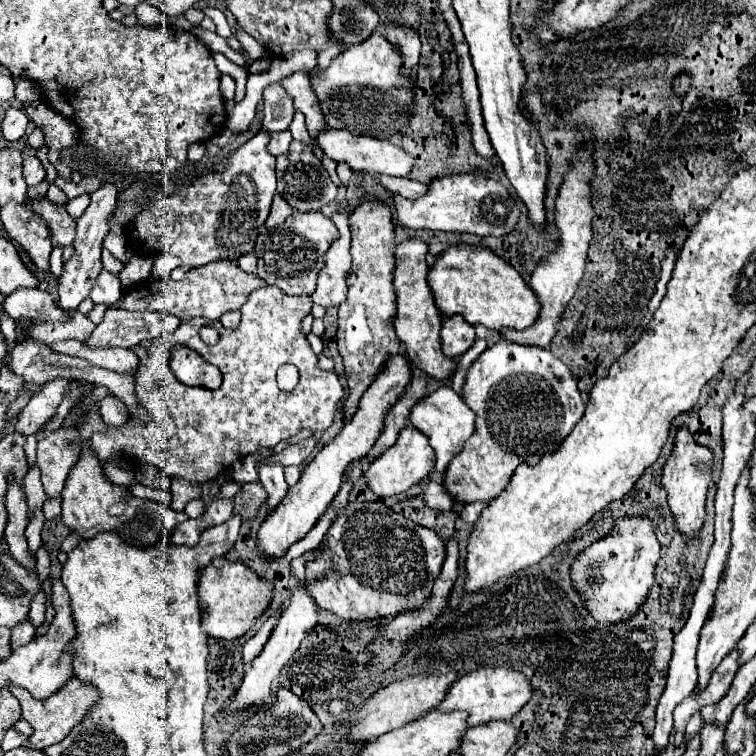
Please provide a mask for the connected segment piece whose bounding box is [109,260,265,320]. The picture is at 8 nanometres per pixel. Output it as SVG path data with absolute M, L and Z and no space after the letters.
M217 260L199 268L193 268L185 274L183 280L175 282L171 278L167 280L155 280L155 282L143 282L127 292L123 292L121 300L115 304L109 304L109 308L123 308L123 310L157 310L157 312L169 312L179 316L181 320L189 320L195 316L205 316L211 320L217 320L227 310L239 310L249 294L257 288L265 286L265 280L257 278L255 274L243 272L235 260Z

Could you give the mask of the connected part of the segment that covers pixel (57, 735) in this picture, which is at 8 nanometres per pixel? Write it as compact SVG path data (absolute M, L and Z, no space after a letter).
M77 678L69 680L53 696L49 696L49 700L37 700L19 686L15 686L15 688L11 686L11 694L21 702L23 718L33 728L33 734L27 738L27 744L25 744L27 748L33 748L33 750L43 750L47 746L53 746L53 744L61 742L69 734L69 730L77 724L77 720L81 720L85 716L85 712L91 708L91 704L97 700L95 688L91 688L89 684L81 684Z

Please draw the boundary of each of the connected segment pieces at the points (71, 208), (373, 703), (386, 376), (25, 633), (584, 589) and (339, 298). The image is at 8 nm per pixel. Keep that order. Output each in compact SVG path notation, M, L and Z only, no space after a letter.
M82 194L77 196L77 198L73 198L73 200L69 200L69 204L67 204L67 212L69 212L73 218L80 218L89 204L90 195Z
M455 672L441 674L441 676L421 676L421 674L411 676L401 682L393 682L385 688L379 688L375 694L365 698L361 704L351 704L349 700L333 700L327 704L327 714L329 714L329 718L341 720L347 724L347 742L365 744L393 728L405 726L411 720L427 714L431 708L435 708L441 702L447 688L455 680L457 680Z
M401 354L391 356L385 370L381 372L381 376L377 376L377 380L361 396L357 412L343 426L341 434L335 436L305 466L299 482L293 488L289 488L289 494L285 496L285 500L281 500L281 504L277 504L273 514L261 524L261 528L257 532L257 550L259 550L259 556L263 560L271 562L275 558L283 558L285 552L289 550L289 546L295 544L297 540L301 540L315 526L315 522L321 518L321 514L327 510L327 506L333 502L335 494L339 492L341 480L345 480L347 466L353 460L365 456L369 452L369 448L373 448L373 444L375 444L375 440L383 428L385 412L399 400L405 386L411 382L409 372L411 372L411 368L409 368L409 360L405 356L401 356Z
M25 620L25 624L21 624L17 628L11 628L11 646L13 648L25 646L33 638L35 638L35 628L33 628L33 624L29 620Z
M641 516L617 520L615 530L603 540L585 548L571 566L571 578L579 590L585 608L599 622L629 620L643 604L649 588L655 584L653 568L659 560L659 542L649 520Z
M337 212L331 220L339 228L339 238L331 244L331 250L327 252L325 268L319 274L317 290L313 292L313 302L321 306L339 306L347 296L347 282L345 274L351 268L351 256L349 256L349 212Z

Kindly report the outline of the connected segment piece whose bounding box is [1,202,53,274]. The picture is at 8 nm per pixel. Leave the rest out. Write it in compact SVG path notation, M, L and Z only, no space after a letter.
M7 202L1 208L1 222L11 240L21 244L31 256L33 264L49 274L49 254L51 254L51 236L47 224L33 214L25 204Z

